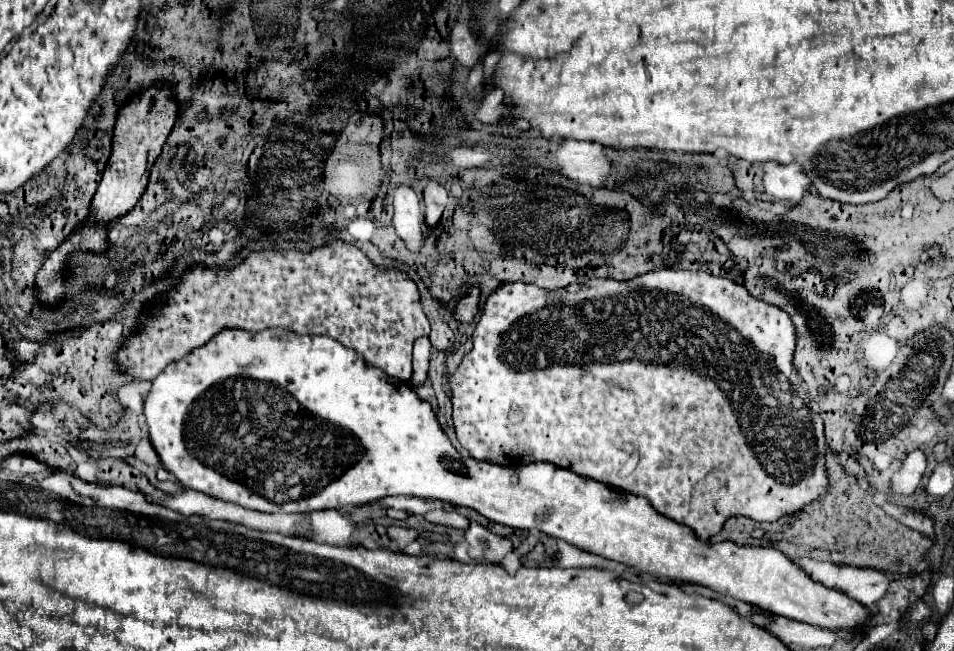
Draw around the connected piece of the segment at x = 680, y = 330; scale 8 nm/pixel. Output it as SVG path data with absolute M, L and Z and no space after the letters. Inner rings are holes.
M655 270L655 272L647 272L643 276L637 276L633 280L605 280L605 278L591 278L591 280L583 280L579 284L571 284L567 288L561 290L543 290L535 284L523 284L523 282L511 282L511 284L501 284L487 300L485 306L479 312L475 330L473 330L473 350L469 354L465 354L463 362L459 364L457 372L449 378L451 390L453 390L453 422L455 422L455 432L457 432L457 440L461 442L461 446L477 460L489 460L495 464L507 464L507 466L521 466L521 464L529 464L529 462L553 462L561 468L569 468L581 476L589 476L593 480L611 484L615 488L621 488L625 492L633 492L637 496L647 496L649 502L653 504L653 508L661 514L665 514L667 518L673 518L689 528L695 530L695 534L701 540L709 540L711 536L715 536L725 520L729 516L749 516L757 522L775 522L779 520L783 514L791 514L795 510L801 510L805 504L813 502L817 496L825 494L827 490L827 474L825 474L825 436L823 436L823 420L821 416L807 404L807 396L805 390L799 386L799 374L793 368L793 352L795 352L795 328L793 322L789 320L789 316L777 308L771 306L763 300L753 298L743 284L735 284L729 278L717 278L711 276L707 272L689 272L689 270Z

